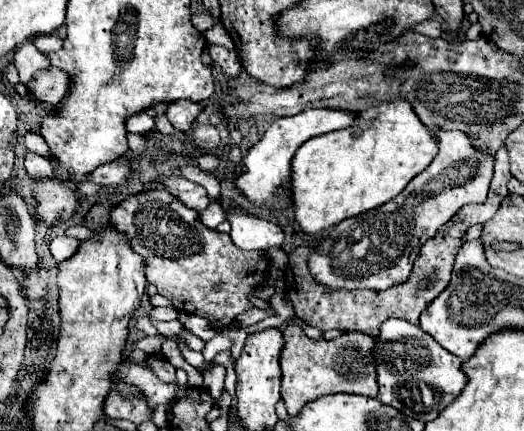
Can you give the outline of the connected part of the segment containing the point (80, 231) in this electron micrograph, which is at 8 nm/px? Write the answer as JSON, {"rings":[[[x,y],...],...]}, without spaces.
{"rings":[[[83,225],[71,226],[65,231],[65,234],[67,236],[76,237],[82,241],[96,236],[91,229]]]}

